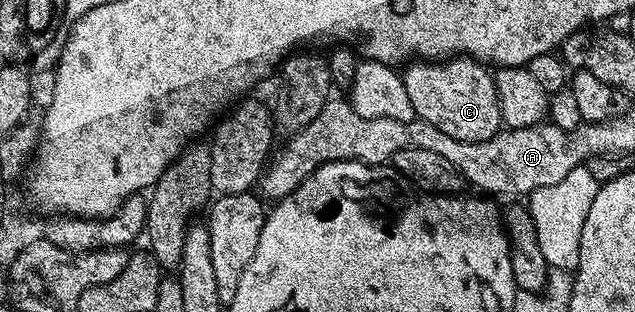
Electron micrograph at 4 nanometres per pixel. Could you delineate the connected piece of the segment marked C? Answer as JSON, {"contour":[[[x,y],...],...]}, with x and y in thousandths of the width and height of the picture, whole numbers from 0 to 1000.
{"contour":[[[720,179],[699,196],[655,192],[643,218],[643,228],[635,228],[633,247],[639,269],[639,298],[646,308],[646,333],[652,333],[657,381],[683,397],[691,420],[702,423],[704,436],[728,455],[769,452],[789,420],[781,256],[764,202],[753,199],[748,186]]]}

